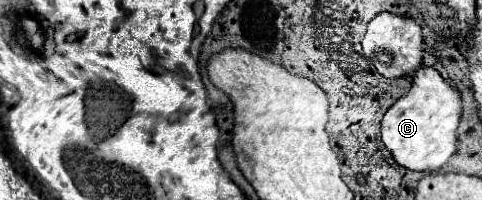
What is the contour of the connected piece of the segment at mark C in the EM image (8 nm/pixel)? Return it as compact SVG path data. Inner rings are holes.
M419 67L407 95L387 109L381 121L381 135L393 159L411 171L435 171L457 151L457 127L461 119L461 97L437 69Z

